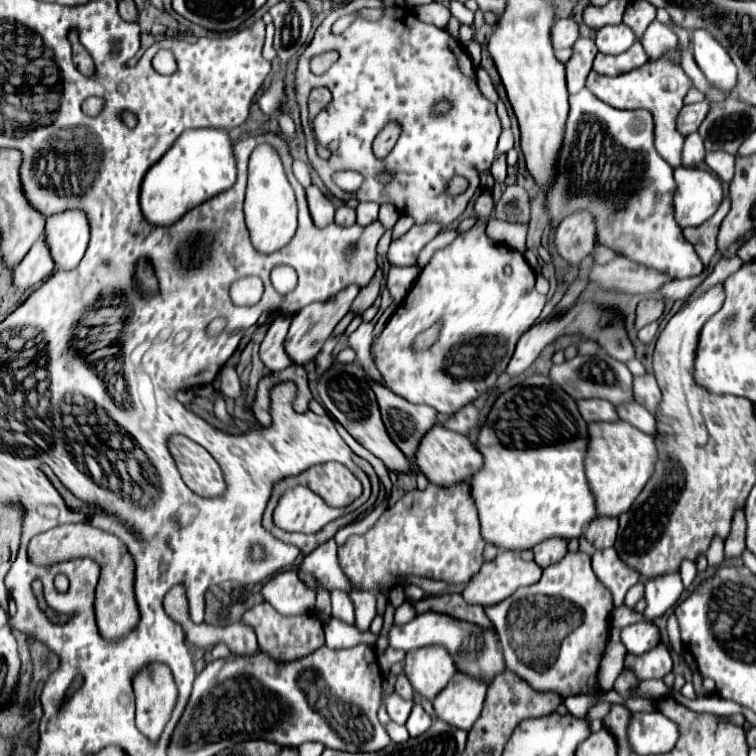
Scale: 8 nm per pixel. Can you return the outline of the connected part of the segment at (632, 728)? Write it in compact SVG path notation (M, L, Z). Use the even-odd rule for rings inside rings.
M658 711L632 713L628 723L628 743L638 755L656 755L670 751L678 741L676 723Z

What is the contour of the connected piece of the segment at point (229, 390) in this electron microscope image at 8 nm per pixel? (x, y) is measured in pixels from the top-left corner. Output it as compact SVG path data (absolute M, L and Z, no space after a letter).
M226 367L222 371L222 393L224 397L232 397L232 399L242 395L242 385L234 367Z

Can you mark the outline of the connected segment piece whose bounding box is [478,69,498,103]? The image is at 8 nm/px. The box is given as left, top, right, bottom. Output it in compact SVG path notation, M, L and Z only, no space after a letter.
M478 69L478 87L490 103L498 103L498 95L494 91L494 85L492 85L492 81L484 69Z

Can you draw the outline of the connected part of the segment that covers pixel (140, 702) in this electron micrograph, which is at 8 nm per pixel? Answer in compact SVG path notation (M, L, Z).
M152 665L136 675L134 693L136 727L150 741L158 741L178 697L172 675L164 669L164 665Z

